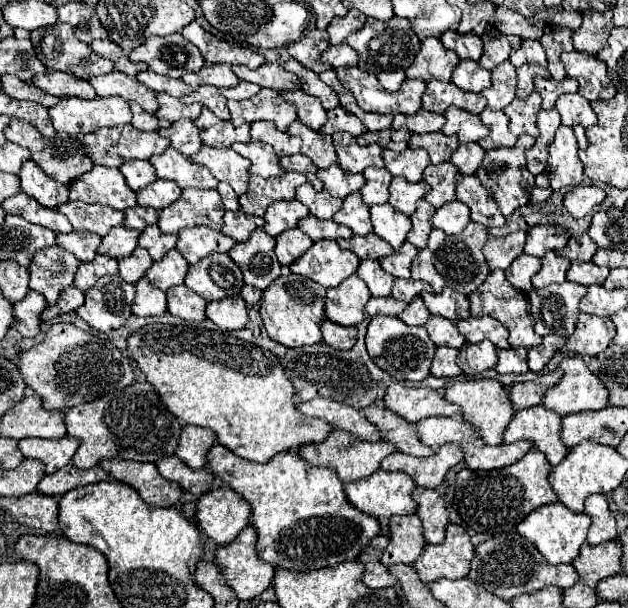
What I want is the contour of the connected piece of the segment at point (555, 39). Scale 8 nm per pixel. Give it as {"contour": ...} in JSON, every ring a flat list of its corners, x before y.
{"contour":[[546,27,544,35,540,39,546,57,548,57,548,71,554,81,564,79,564,67,560,65,560,55,564,51,572,51,572,31,570,29,560,29,560,27]]}

